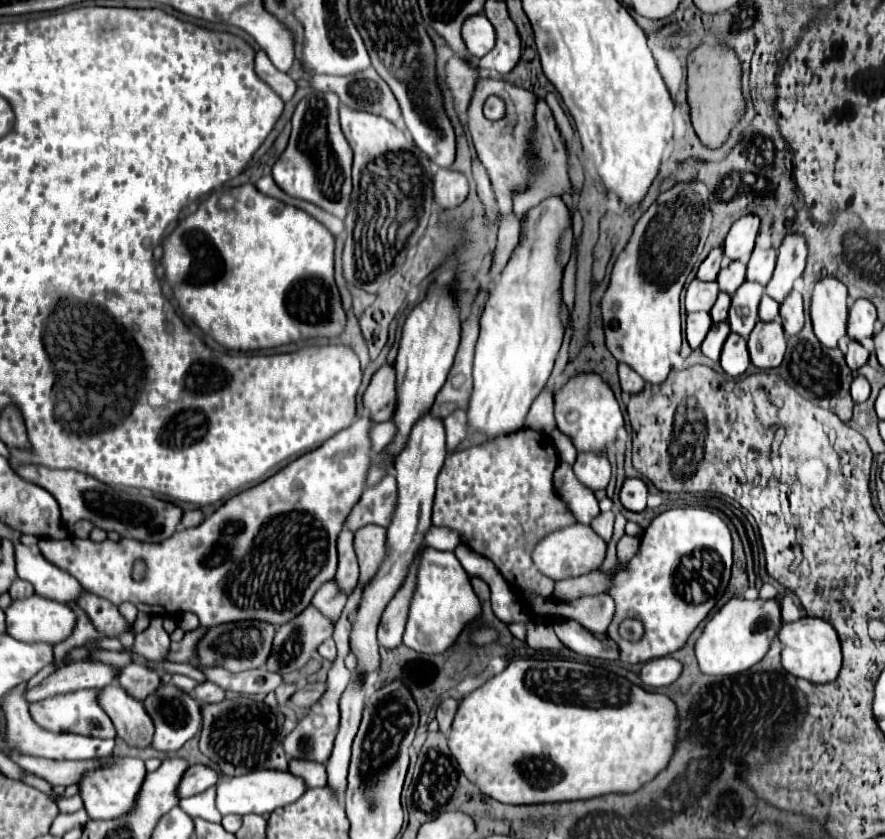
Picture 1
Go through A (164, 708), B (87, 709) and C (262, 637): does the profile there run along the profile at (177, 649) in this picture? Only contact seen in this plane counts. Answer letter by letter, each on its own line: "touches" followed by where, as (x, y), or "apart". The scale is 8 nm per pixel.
A: apart
B: apart
C: touches (196, 645)

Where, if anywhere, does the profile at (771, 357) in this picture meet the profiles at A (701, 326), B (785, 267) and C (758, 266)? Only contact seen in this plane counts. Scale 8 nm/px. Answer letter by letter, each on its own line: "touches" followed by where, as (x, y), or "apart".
A: apart
B: apart
C: apart

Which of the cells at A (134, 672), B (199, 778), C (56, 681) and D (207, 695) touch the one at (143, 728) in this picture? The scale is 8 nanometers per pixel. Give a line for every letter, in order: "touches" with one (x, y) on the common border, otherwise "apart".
A: touches (128, 692)
B: apart
C: touches (106, 686)
D: apart

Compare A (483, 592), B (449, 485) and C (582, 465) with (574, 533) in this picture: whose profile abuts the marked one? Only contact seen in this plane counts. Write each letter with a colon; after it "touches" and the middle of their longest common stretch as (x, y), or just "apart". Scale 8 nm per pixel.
A: apart
B: touches (537, 543)
C: apart

